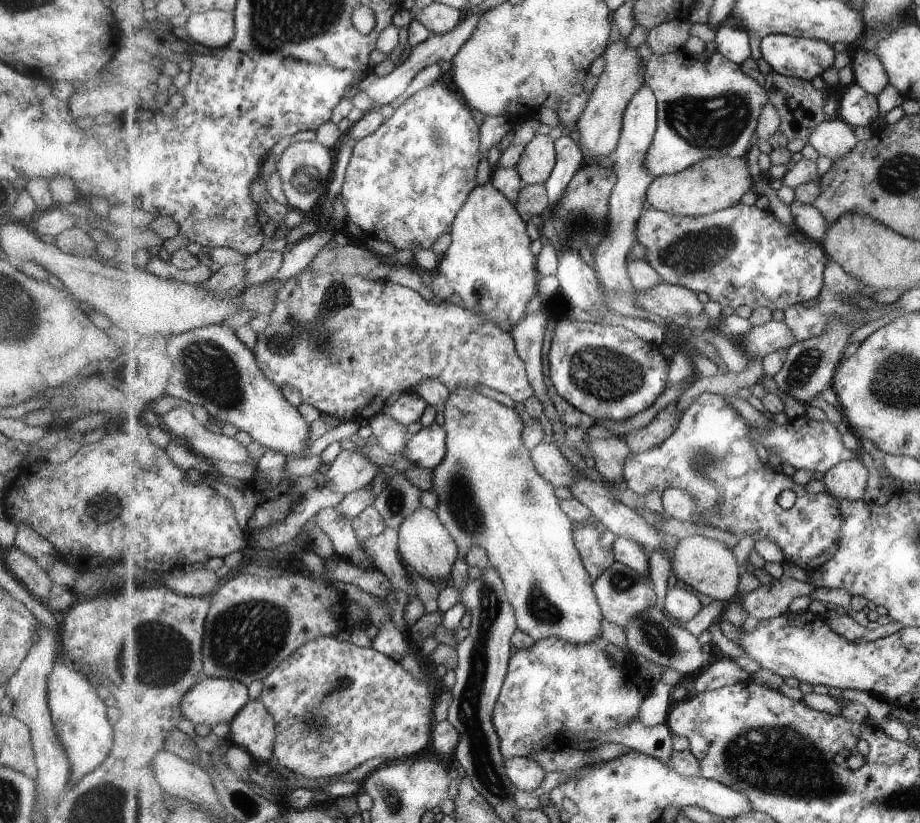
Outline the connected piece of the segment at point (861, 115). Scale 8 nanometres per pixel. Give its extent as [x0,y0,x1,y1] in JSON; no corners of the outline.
[839,83,879,127]

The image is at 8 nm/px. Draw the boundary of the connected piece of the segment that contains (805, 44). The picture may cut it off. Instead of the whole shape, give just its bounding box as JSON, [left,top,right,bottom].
[762,34,835,80]

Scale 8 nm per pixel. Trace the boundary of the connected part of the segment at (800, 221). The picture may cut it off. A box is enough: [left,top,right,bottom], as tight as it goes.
[790,198,830,243]

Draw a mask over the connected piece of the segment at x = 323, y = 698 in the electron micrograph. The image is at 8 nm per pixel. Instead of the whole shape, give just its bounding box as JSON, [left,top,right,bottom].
[259,635,436,778]

